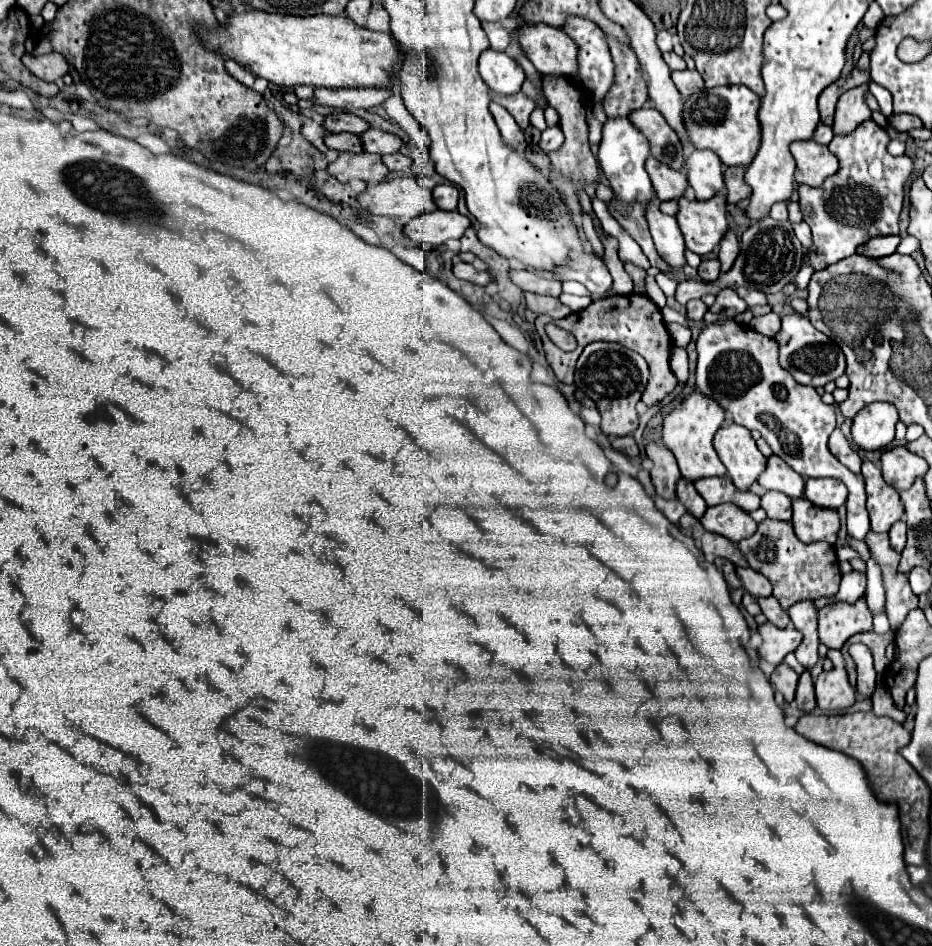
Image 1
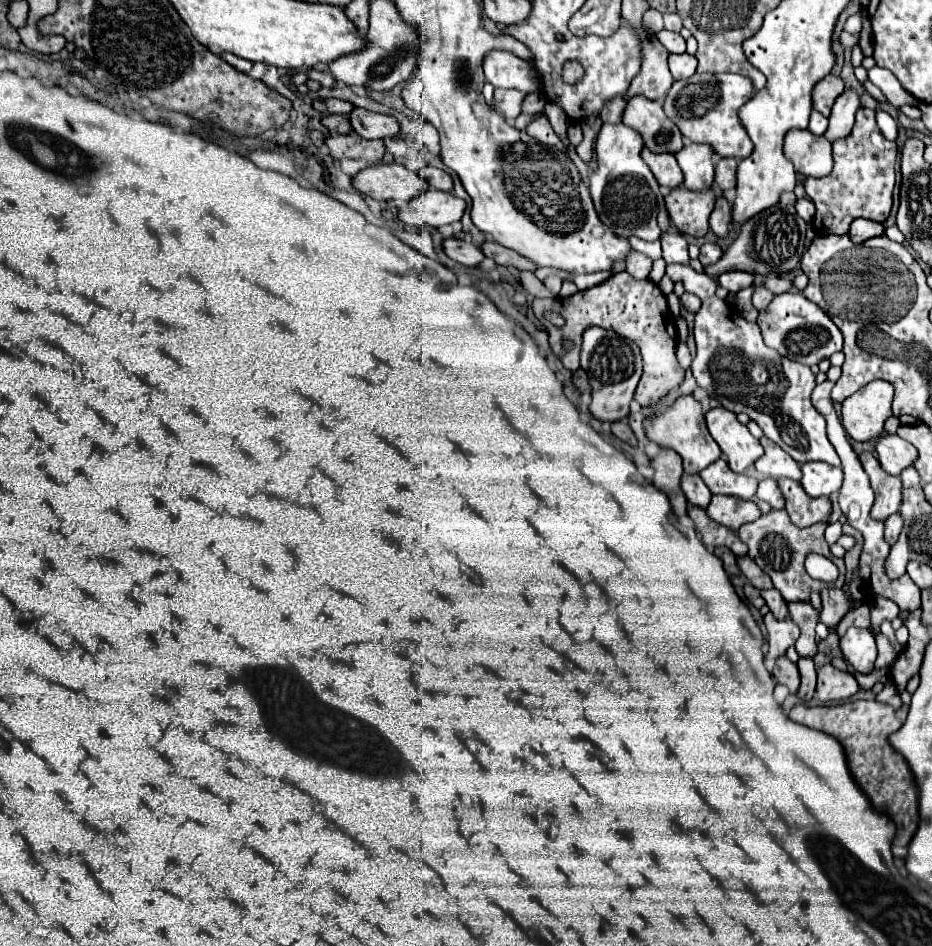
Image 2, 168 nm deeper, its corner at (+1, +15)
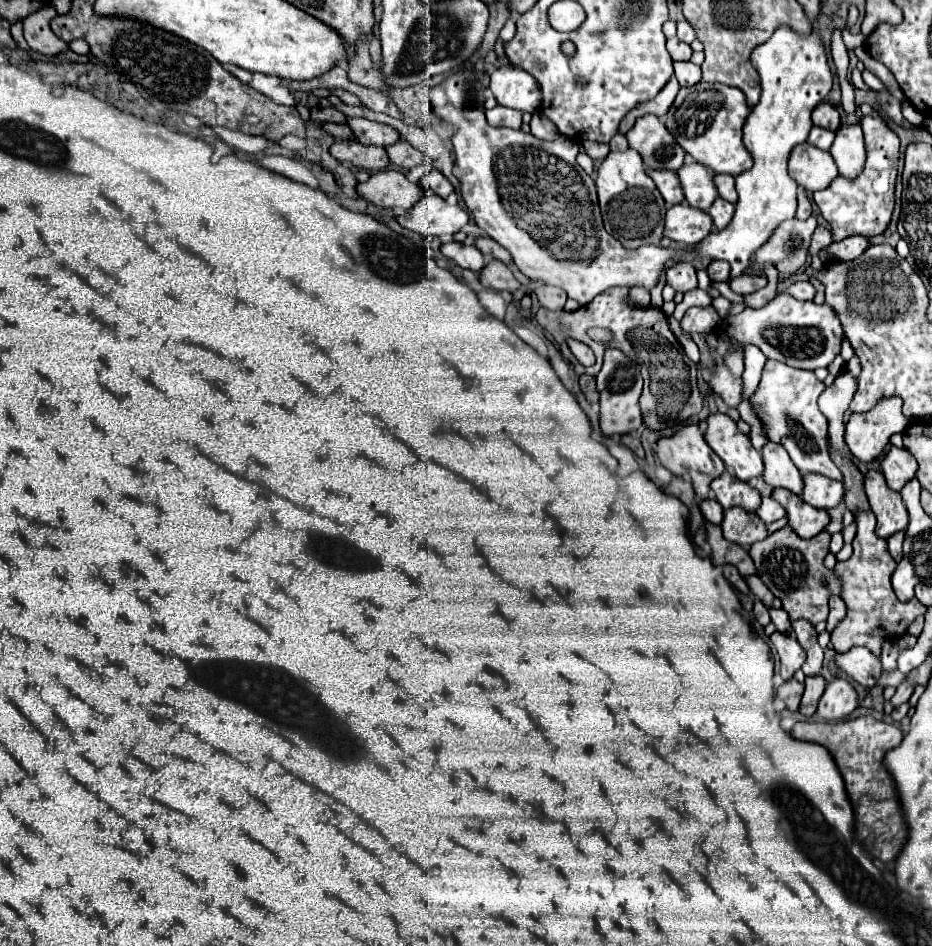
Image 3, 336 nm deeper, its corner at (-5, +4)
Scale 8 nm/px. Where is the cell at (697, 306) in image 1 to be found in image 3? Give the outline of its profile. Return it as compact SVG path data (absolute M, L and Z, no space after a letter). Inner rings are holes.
M712 306L706 308L688 308L684 318L682 318L682 330L684 332L700 332L700 334L708 334L714 332L720 324L720 316Z

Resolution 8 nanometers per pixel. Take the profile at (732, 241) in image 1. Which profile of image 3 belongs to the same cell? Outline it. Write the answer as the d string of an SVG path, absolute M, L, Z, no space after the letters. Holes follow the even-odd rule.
M718 198L718 200L712 204L712 208L708 210L708 214L710 214L712 220L714 220L714 228L716 228L716 230L722 230L722 228L726 228L726 226L730 224L730 220L732 220L734 204Z

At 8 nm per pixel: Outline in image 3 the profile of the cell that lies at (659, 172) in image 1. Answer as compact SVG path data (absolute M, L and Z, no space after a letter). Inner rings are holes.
M646 168L646 174L654 180L656 188L660 190L660 194L662 194L662 198L666 200L668 206L674 206L674 204L682 204L682 202L684 202L682 186L680 186L680 182L678 182L676 172Z

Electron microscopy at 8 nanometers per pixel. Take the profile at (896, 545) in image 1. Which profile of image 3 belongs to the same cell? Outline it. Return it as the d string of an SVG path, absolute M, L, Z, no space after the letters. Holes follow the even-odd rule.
M896 532L894 536L888 538L888 548L890 548L890 554L896 562L902 560L902 540L904 540L904 532Z

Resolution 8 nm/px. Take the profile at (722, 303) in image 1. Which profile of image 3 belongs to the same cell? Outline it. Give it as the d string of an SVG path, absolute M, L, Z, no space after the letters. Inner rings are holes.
M742 274L738 278L732 278L730 280L730 288L736 292L736 294L750 294L750 292L756 292L760 288L766 286L766 276L748 276L748 274Z

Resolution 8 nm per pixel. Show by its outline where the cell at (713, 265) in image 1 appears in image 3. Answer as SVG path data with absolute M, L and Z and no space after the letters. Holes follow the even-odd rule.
M722 260L710 262L708 266L708 276L712 282L728 282L730 280L730 268L728 264L724 264Z

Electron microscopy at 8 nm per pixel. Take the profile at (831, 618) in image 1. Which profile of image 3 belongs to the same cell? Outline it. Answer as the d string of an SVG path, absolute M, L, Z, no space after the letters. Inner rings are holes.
M830 596L830 614L826 620L826 630L832 632L836 628L836 624L846 616L846 604L840 596Z

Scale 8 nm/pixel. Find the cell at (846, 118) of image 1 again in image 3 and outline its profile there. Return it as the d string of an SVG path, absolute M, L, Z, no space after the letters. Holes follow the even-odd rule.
M858 124L842 126L836 132L836 140L830 148L830 154L838 166L838 174L846 180L854 180L856 174L864 168L864 140L862 140L862 128Z

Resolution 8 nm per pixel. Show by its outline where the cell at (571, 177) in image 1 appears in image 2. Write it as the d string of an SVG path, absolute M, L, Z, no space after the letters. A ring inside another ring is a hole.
M538 115L538 117L528 125L526 133L532 135L532 137L536 137L540 143L546 143L546 145L558 145L558 143L560 143L560 137L554 133L552 125L550 125L548 119L542 117L542 115Z

